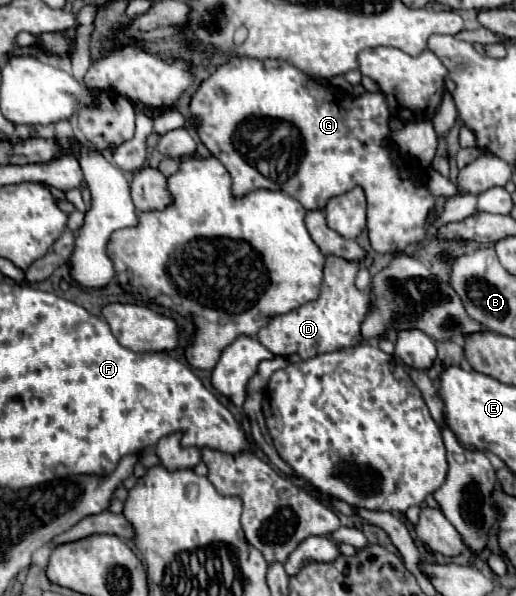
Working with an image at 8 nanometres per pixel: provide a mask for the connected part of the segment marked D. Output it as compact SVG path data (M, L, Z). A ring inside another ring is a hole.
M328 257L324 267L324 283L322 293L316 301L310 301L298 309L292 309L284 315L276 315L258 331L258 341L274 355L288 357L298 353L302 359L310 359L322 353L346 349L360 345L360 323L368 313L370 295L358 291L354 285L354 277L360 265L354 261L344 261L340 257ZM282 351L282 353L278 353Z

